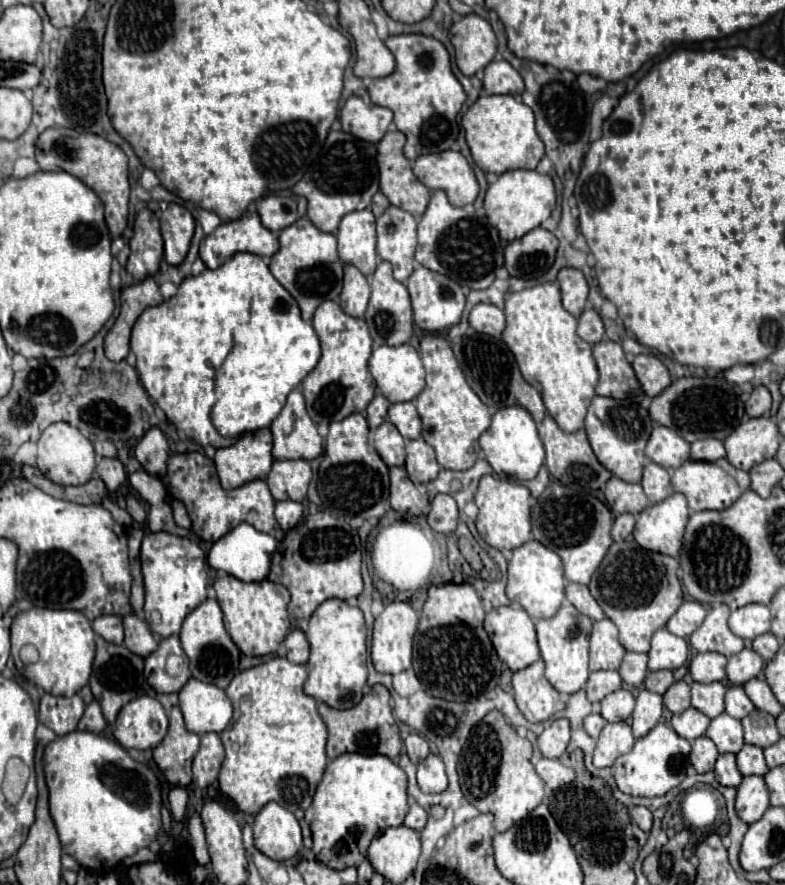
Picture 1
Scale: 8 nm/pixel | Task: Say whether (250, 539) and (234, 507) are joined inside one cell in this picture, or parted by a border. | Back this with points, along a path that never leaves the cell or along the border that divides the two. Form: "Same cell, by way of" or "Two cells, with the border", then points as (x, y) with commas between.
Two cells, with the border (209, 545), (215, 544), (231, 529), (234, 529), (241, 523), (248, 523), (257, 531), (261, 531), (261, 533), (273, 533)

